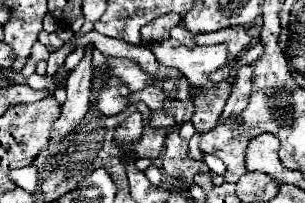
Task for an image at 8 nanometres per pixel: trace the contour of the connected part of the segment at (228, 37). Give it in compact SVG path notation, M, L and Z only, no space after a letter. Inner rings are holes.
M229 27L229 29L221 29L215 33L203 33L195 37L197 45L215 45L215 43L225 43L229 49L229 59L231 63L239 57L239 53L243 49L247 49L251 45L251 37L245 31L245 27Z

